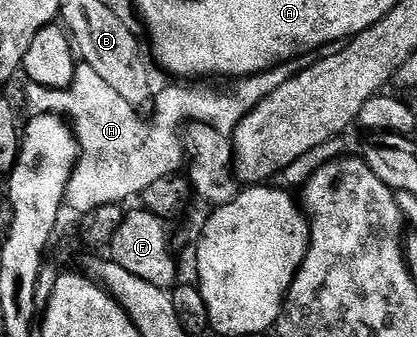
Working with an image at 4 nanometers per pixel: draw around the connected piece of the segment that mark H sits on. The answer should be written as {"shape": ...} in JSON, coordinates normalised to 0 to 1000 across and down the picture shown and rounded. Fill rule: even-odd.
{"shape":[[[727,172],[686,178],[640,214],[566,234],[564,273],[520,273],[511,261],[400,261],[379,276],[372,368],[331,344],[326,312],[300,303],[252,231],[240,231],[223,196],[182,187],[180,237],[165,261],[67,258],[65,297],[84,338],[149,338],[175,371],[189,421],[189,478],[161,543],[158,602],[197,635],[233,611],[295,605],[312,582],[341,585],[343,567],[376,528],[417,522],[444,487],[444,442],[434,383],[444,362],[499,368],[552,407],[564,377],[588,353],[655,267],[683,255],[693,231],[722,220],[739,181]]]}

